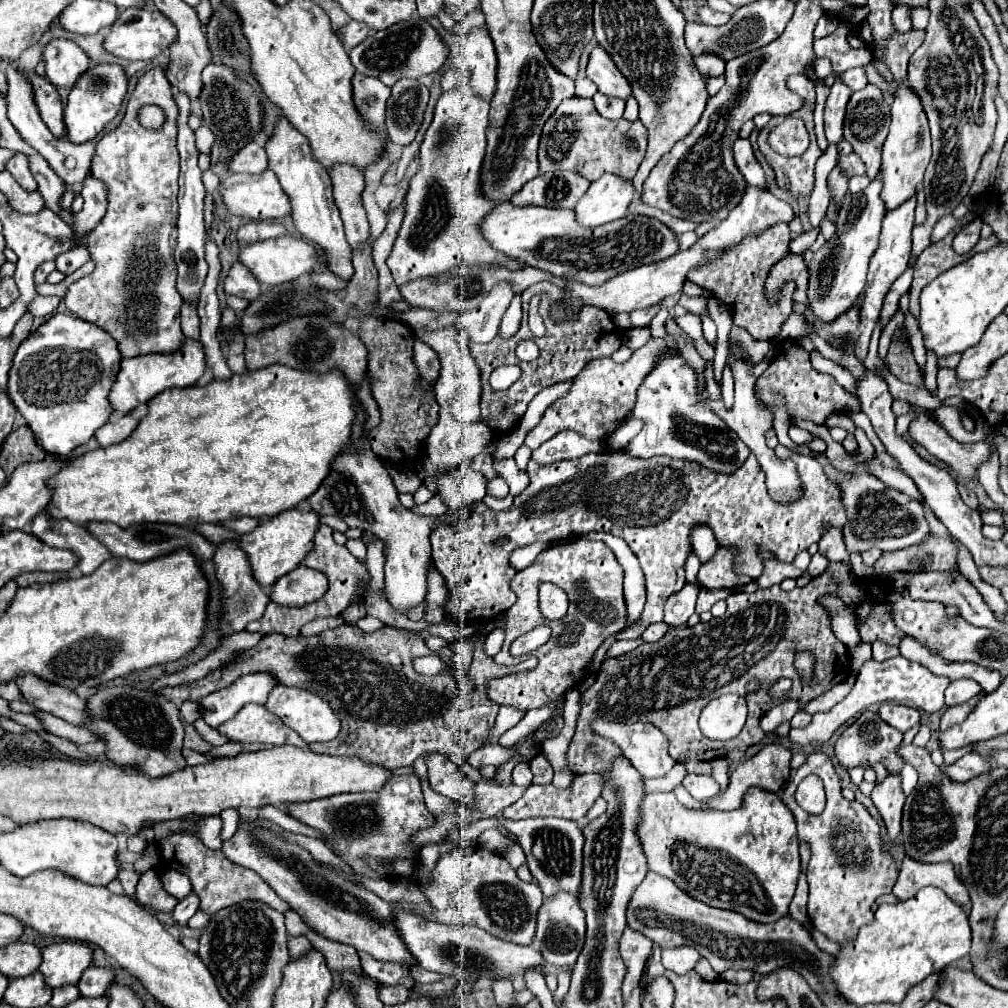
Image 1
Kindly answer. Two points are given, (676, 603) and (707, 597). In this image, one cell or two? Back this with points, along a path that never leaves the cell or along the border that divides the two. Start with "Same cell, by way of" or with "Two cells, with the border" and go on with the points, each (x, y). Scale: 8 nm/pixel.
Two cells, with the border (694, 613), (700, 589)

